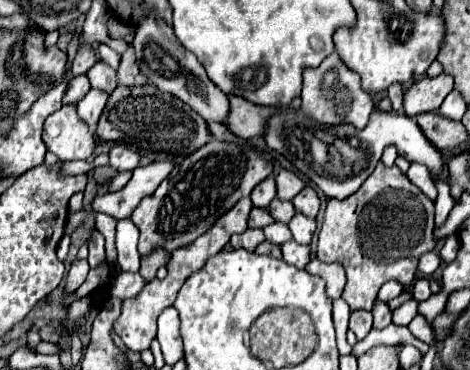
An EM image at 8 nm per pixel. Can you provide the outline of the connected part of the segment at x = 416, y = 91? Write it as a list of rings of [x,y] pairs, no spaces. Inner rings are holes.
[[[440,74],[436,78],[424,76],[414,82],[404,94],[404,112],[408,116],[418,116],[422,112],[434,112],[440,108],[444,98],[454,88],[450,74]]]

